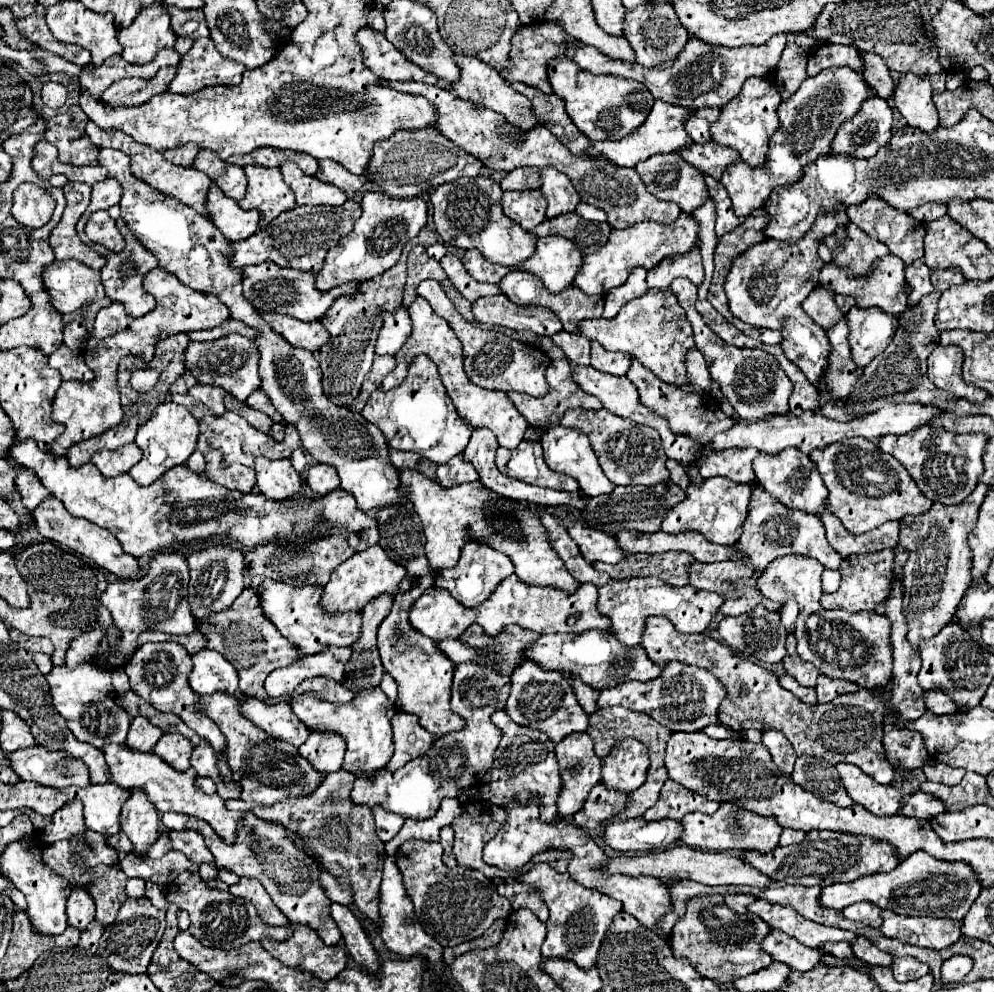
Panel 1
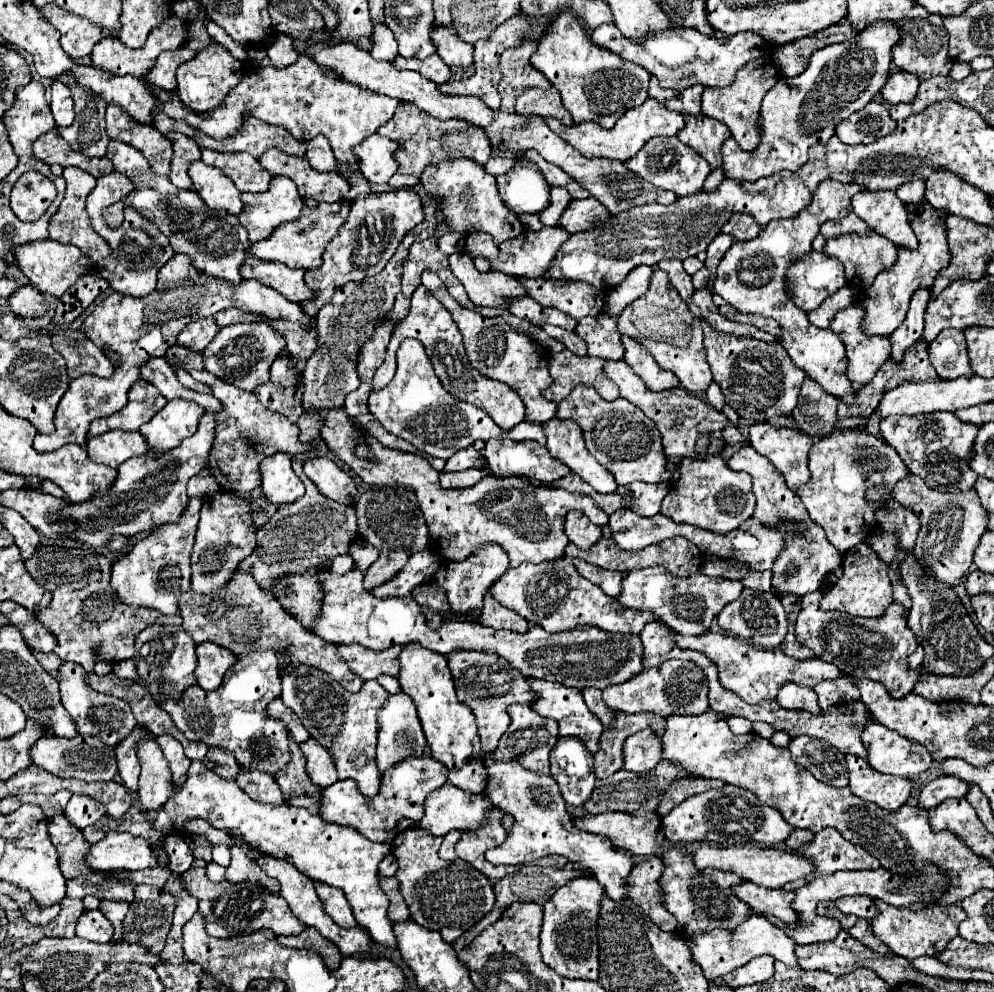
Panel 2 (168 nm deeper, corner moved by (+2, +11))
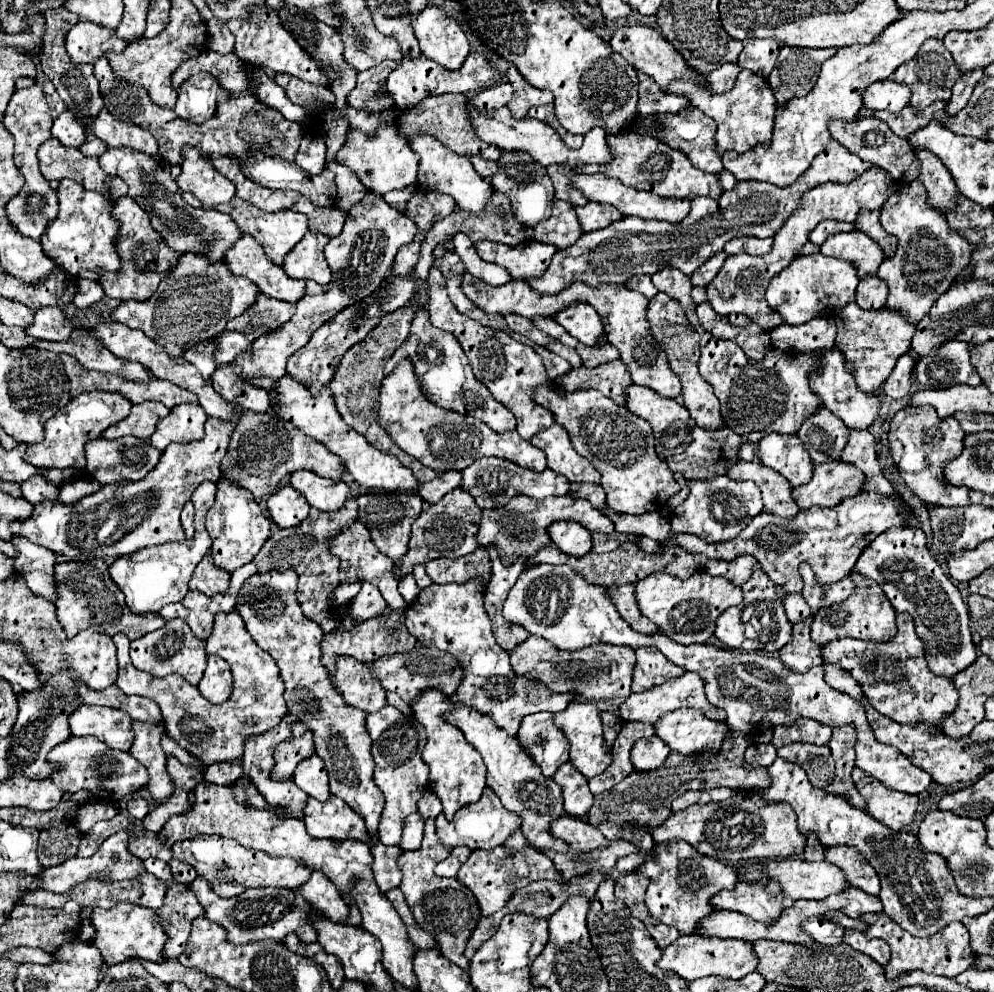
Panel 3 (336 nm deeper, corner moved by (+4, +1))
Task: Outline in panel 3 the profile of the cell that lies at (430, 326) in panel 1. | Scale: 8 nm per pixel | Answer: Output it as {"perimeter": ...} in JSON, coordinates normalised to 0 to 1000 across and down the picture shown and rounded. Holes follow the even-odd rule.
{"perimeter":[[[422,311],[418,316],[418,320],[413,324],[411,340],[395,356],[395,360],[389,364],[387,378],[391,378],[399,370],[399,366],[405,364],[405,362],[415,366],[418,378],[422,380],[422,384],[430,386],[430,400],[440,410],[454,412],[454,414],[460,414],[460,416],[466,416],[466,418],[474,418],[474,420],[486,424],[490,430],[494,430],[496,434],[502,434],[502,436],[518,432],[516,416],[508,408],[498,404],[496,398],[492,396],[492,392],[478,382],[474,368],[470,364],[470,358],[466,356],[460,342],[450,334],[444,334],[444,332],[440,334],[440,330],[436,330],[432,326],[432,316],[428,311]]]}

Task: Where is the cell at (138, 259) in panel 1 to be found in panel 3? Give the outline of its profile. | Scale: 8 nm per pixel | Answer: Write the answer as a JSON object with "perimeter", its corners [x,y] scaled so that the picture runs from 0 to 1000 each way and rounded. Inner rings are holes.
{"perimeter":[[[122,199],[116,203],[114,219],[122,225],[122,233],[120,233],[120,241],[118,241],[118,253],[122,257],[124,269],[120,275],[106,275],[100,281],[100,285],[106,293],[106,297],[112,301],[146,303],[156,295],[160,283],[178,265],[180,257],[168,249],[168,245],[162,241],[162,237],[152,229],[150,217],[132,199]]]}

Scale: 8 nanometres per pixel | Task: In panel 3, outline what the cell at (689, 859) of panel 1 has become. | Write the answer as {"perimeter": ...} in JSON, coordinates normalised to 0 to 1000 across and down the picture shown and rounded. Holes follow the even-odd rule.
{"perimeter":[[[790,866],[790,868],[778,868],[778,870],[760,870],[752,872],[745,876],[743,884],[749,888],[762,888],[766,880],[772,880],[776,886],[780,886],[792,904],[798,908],[802,906],[832,906],[834,902],[842,902],[846,898],[856,896],[854,888],[850,886],[850,880],[844,874],[838,874],[834,868],[826,870],[814,870],[814,868],[804,868],[804,866]]]}

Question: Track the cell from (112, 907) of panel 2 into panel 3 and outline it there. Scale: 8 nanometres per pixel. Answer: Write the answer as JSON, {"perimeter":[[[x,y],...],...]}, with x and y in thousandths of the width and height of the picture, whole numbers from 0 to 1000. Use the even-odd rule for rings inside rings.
{"perimeter":[[[124,908],[112,916],[102,916],[102,914],[94,916],[92,930],[96,932],[94,953],[102,959],[108,973],[118,973],[132,965],[148,967],[148,969],[162,969],[162,971],[166,969],[164,953],[168,951],[170,945],[166,943],[156,916],[148,916],[148,914],[140,914],[130,908]]]}

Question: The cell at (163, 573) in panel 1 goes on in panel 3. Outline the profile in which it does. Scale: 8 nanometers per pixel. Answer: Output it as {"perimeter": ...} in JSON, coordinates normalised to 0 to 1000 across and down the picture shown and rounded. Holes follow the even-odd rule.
{"perimeter":[[[212,485],[202,487],[196,493],[192,505],[196,509],[196,541],[194,543],[148,551],[138,557],[132,557],[132,559],[118,561],[112,568],[112,572],[110,572],[112,584],[124,596],[128,612],[134,618],[142,618],[142,620],[144,618],[158,618],[164,610],[182,606],[190,596],[190,584],[192,584],[198,568],[210,557],[212,543],[206,533],[206,519],[208,519],[208,513],[212,513],[212,509],[216,505],[216,487],[212,487]]]}

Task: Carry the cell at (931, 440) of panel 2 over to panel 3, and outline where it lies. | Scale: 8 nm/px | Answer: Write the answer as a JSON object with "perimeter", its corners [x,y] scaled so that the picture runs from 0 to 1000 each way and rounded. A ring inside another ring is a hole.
{"perimeter":[[[908,410],[896,422],[894,432],[894,455],[896,461],[914,489],[914,493],[927,503],[929,509],[941,511],[971,511],[975,509],[975,493],[959,491],[949,483],[949,471],[955,463],[967,459],[969,455],[969,432],[961,420],[945,422],[939,410]]]}

